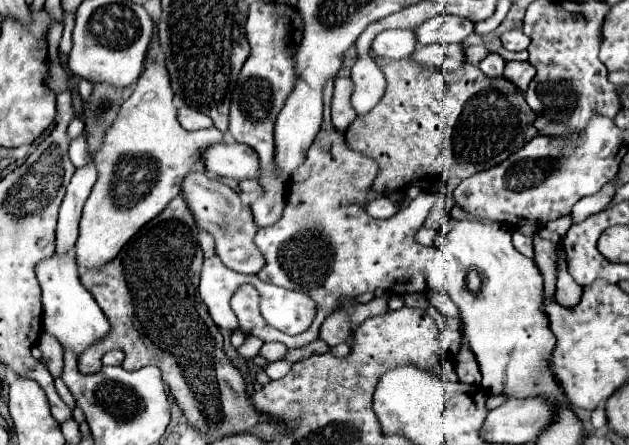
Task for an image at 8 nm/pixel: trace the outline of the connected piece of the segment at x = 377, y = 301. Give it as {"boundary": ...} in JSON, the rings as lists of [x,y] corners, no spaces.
{"boundary":[[[373,298],[369,304],[355,304],[349,310],[337,310],[333,312],[321,326],[321,340],[325,340],[329,346],[337,346],[341,342],[347,342],[351,334],[373,316],[381,316],[389,312],[387,298]]]}

